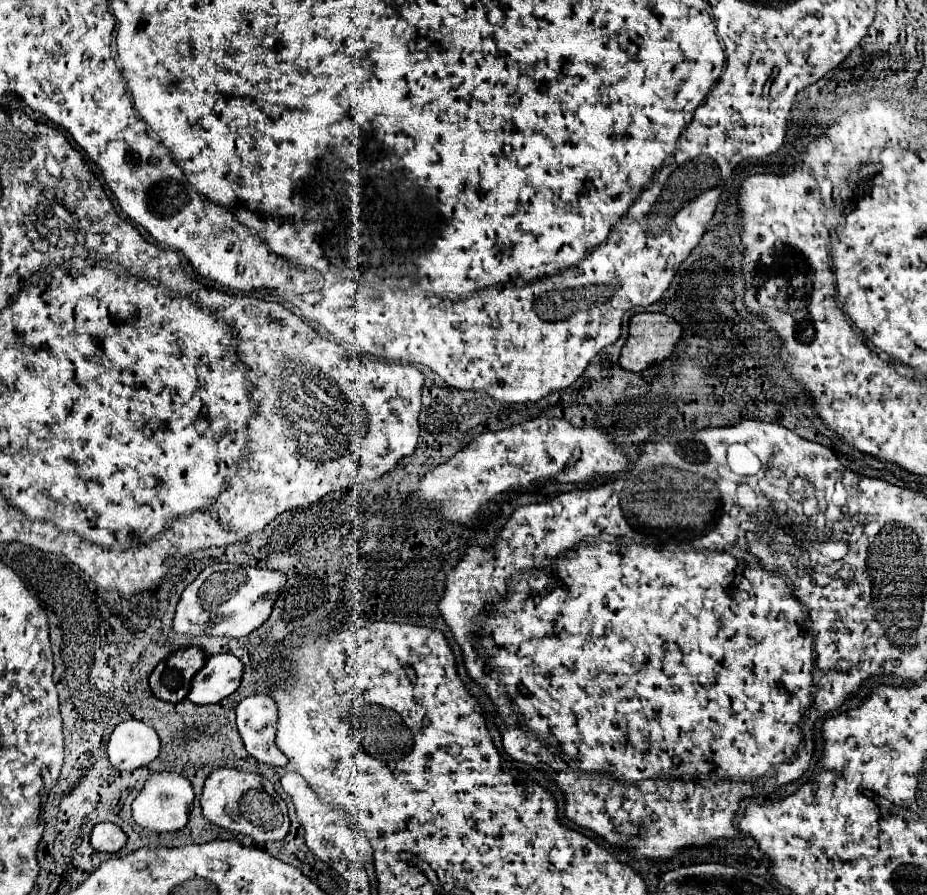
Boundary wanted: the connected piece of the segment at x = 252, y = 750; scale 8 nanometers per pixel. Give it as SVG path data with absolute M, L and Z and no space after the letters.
M253 695L237 705L237 727L245 749L259 763L285 767L287 757L275 745L277 707L267 695Z

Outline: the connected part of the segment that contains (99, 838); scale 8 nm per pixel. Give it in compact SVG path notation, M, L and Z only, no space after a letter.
M99 823L91 831L91 845L95 851L117 853L127 841L127 835L115 823Z

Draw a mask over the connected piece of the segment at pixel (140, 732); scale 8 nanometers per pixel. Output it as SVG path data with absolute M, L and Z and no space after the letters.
M139 721L119 723L107 743L109 761L119 771L135 771L149 765L159 755L159 749L155 729Z

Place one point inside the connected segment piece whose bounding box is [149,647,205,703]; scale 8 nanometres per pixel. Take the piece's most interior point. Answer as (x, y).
(173, 685)

